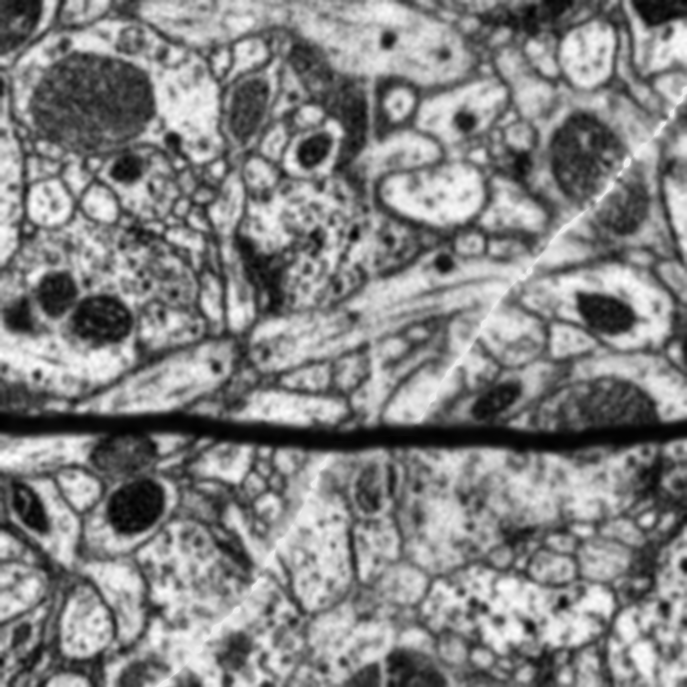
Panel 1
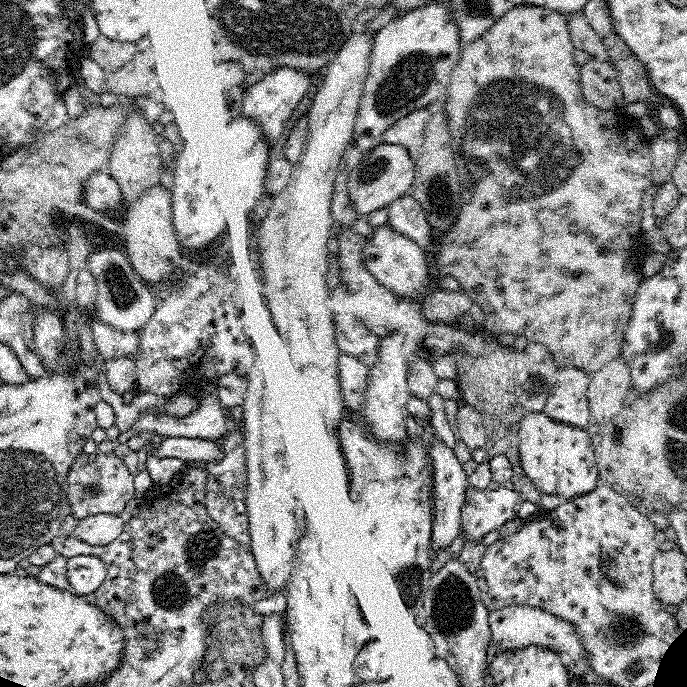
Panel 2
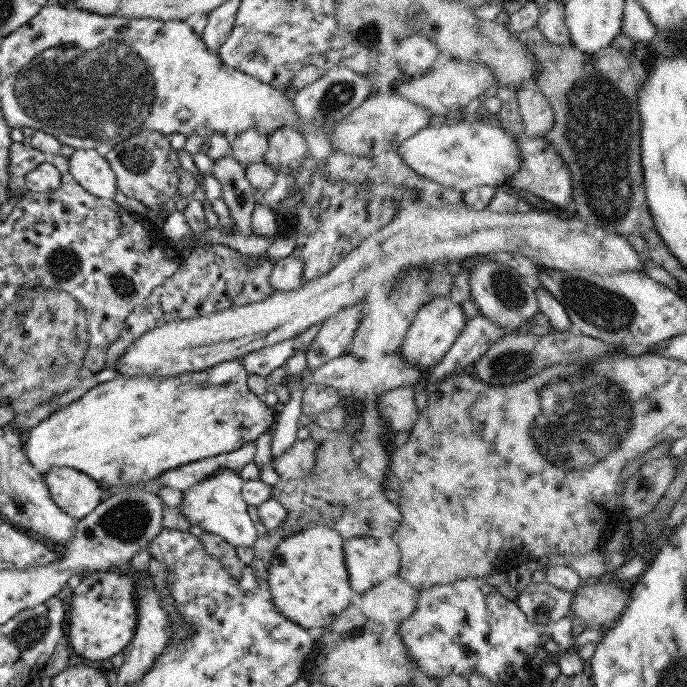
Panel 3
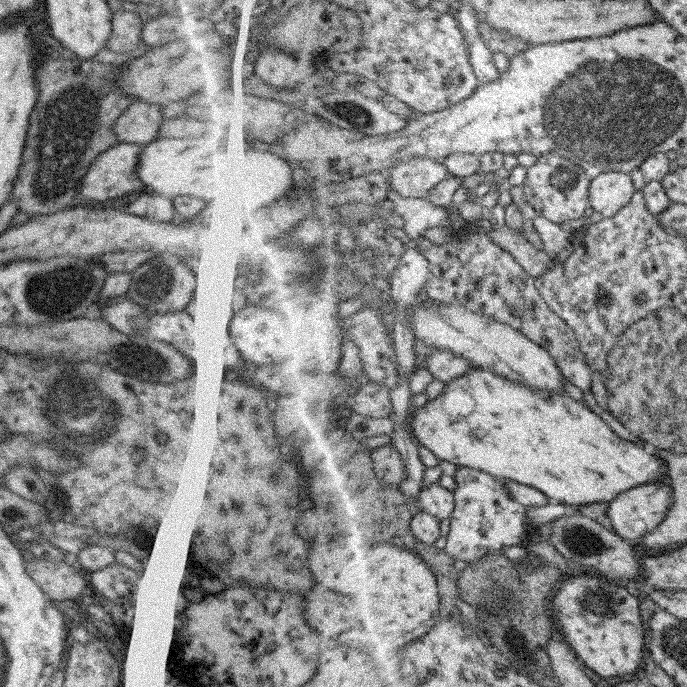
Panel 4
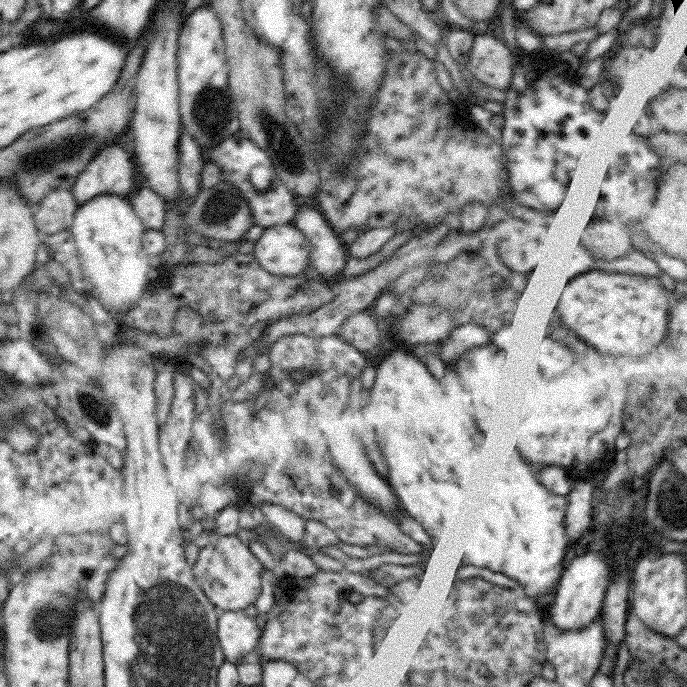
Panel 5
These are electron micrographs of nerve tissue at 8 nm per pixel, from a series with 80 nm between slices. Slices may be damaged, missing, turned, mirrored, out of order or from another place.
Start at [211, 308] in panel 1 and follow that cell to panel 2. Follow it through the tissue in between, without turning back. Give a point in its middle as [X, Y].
[192, 450]

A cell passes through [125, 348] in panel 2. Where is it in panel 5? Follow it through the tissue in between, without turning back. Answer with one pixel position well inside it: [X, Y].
[175, 436]

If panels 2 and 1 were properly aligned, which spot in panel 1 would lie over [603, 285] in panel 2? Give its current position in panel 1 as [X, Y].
[472, 517]

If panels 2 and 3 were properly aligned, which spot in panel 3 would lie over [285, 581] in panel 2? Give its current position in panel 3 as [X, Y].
[110, 380]

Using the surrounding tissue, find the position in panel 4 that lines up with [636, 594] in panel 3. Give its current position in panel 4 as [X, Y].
[22, 568]

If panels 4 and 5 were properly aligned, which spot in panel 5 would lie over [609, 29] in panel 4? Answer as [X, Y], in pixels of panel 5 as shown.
[98, 665]

